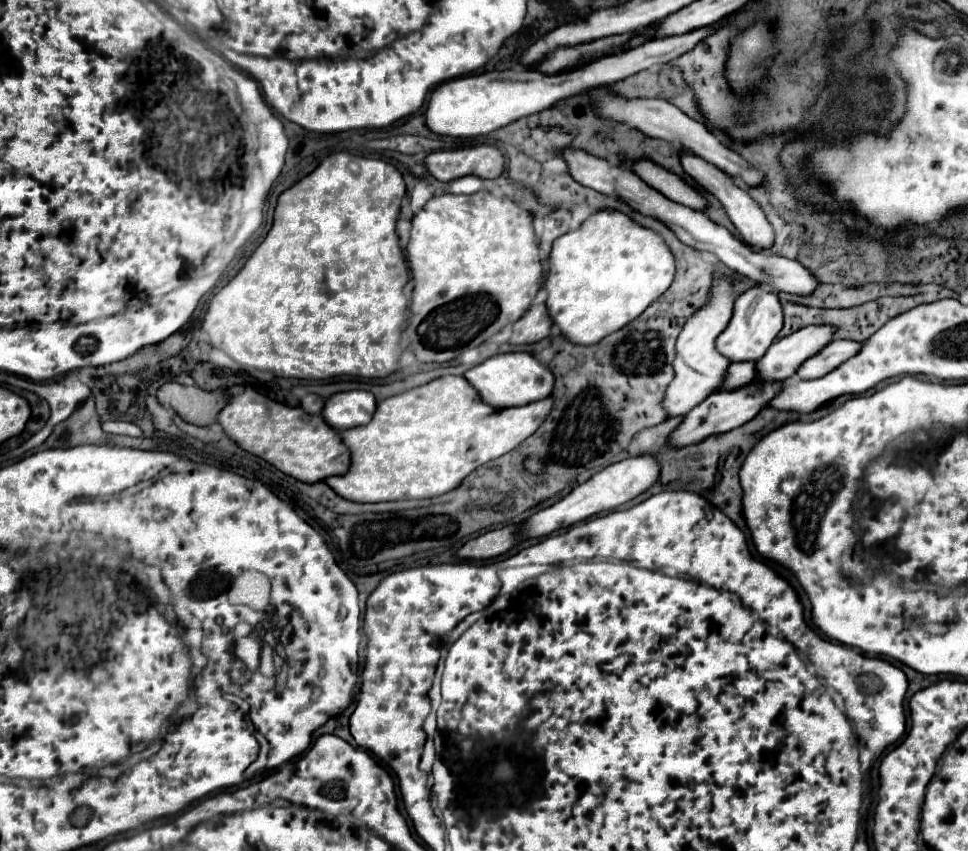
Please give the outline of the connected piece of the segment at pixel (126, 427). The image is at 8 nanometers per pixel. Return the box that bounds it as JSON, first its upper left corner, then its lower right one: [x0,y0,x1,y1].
[103,421,141,437]

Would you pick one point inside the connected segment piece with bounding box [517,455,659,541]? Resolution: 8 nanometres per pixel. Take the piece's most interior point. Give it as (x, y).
(618, 483)

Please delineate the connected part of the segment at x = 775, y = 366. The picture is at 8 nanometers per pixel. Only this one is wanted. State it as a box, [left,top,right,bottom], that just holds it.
[755,327,833,383]

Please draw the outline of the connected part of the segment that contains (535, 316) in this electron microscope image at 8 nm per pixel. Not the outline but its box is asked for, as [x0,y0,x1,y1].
[511,303,551,345]

